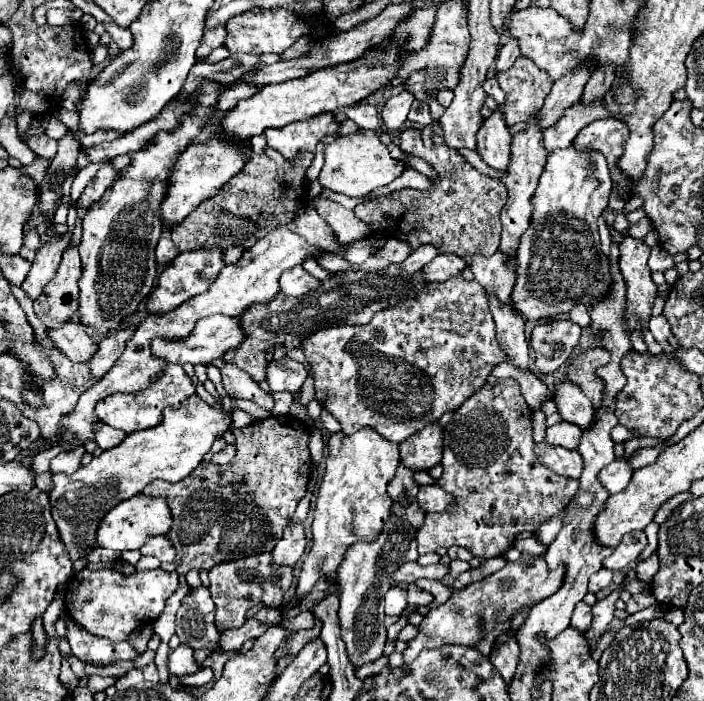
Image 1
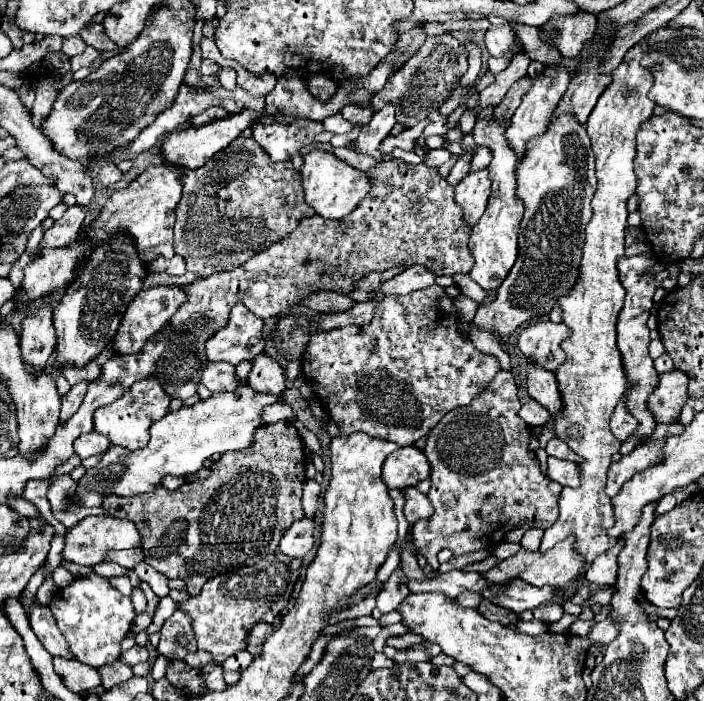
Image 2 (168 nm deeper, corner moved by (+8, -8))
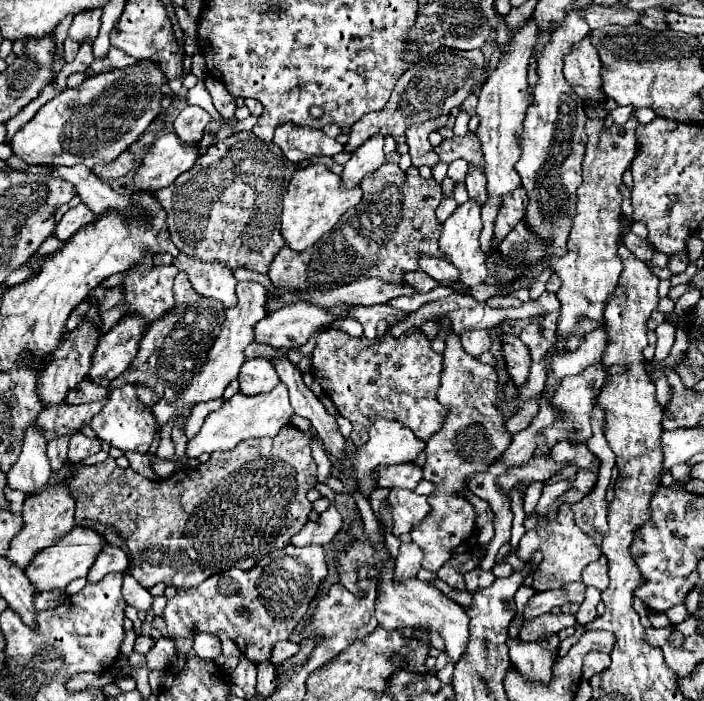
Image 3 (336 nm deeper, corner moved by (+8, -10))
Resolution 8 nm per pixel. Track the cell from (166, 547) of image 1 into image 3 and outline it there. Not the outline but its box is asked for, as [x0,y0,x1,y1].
[87,546,129,582]

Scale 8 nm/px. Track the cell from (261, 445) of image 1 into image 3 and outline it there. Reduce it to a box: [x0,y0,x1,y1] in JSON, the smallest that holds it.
[69,426,317,590]

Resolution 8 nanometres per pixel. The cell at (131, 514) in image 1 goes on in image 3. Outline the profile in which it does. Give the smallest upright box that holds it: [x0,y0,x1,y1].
[25,528,105,592]

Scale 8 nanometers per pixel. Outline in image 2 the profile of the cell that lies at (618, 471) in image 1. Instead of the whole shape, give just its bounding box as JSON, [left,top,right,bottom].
[607,438,665,498]

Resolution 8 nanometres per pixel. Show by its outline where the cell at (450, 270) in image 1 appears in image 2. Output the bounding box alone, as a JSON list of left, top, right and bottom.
[377,266,435,296]

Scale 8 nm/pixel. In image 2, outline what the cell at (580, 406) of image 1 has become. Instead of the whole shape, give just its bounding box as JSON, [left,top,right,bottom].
[527,362,559,414]

